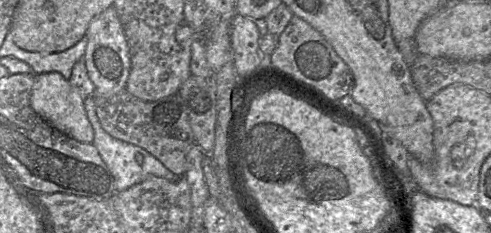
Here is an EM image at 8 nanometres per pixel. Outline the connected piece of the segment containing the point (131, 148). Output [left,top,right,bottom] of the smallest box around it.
[84,96,180,193]

